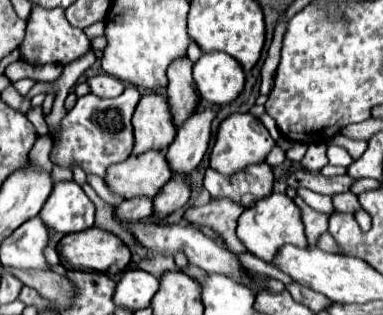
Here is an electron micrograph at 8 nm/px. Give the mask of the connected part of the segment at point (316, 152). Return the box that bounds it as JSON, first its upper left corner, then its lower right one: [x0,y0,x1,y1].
[301,143,327,171]

